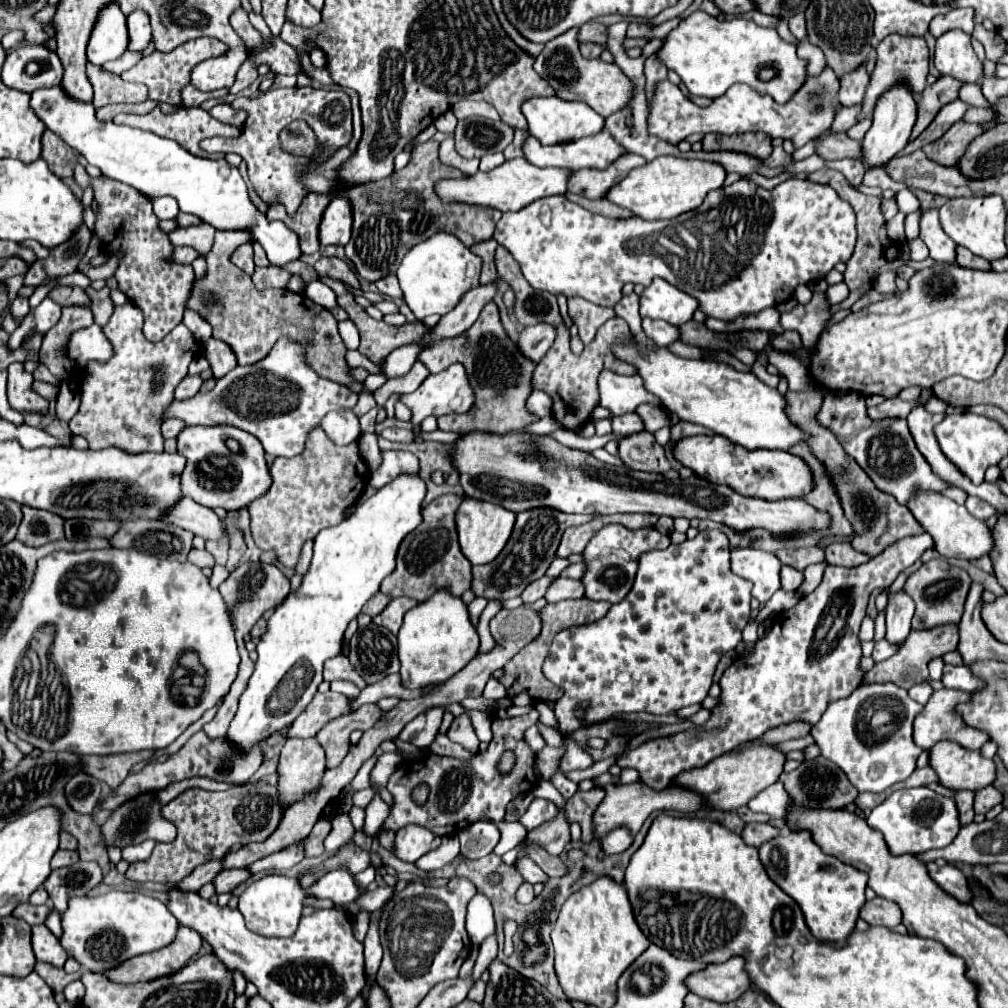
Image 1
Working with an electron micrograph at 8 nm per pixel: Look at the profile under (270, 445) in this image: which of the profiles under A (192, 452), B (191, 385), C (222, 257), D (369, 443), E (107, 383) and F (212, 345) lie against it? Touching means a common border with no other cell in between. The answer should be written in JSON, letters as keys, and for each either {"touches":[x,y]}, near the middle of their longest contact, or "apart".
{"A":{"touches":[235,427]},"B":{"touches":[186,397]},"C":{"touches":[306,360]},"D":"apart","E":{"touches":[166,406]},"F":{"touches":[227,372]}}

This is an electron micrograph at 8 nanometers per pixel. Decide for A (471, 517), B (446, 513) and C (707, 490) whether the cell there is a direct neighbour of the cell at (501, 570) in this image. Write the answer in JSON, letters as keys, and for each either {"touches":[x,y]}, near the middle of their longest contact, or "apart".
{"A":{"touches":[503,546]},"B":{"touches":[471,576]},"C":{"touches":[557,511]}}

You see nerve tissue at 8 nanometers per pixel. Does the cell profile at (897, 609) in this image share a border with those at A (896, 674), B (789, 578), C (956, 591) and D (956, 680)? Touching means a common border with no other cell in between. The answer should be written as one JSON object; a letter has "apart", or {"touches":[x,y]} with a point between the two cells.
{"A":{"touches":[906,637]},"B":"apart","C":{"touches":[914,605]},"D":"apart"}

